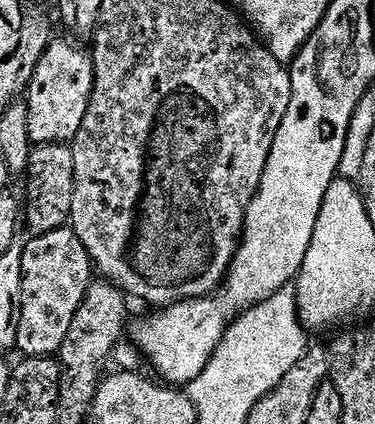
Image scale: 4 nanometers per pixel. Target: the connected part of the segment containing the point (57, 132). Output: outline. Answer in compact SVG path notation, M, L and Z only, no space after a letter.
M52 40L33 71L33 79L25 94L29 115L29 139L32 146L61 145L74 142L81 123L85 123L85 111L89 111L89 99L95 82L95 63L90 52L78 49L74 40Z

